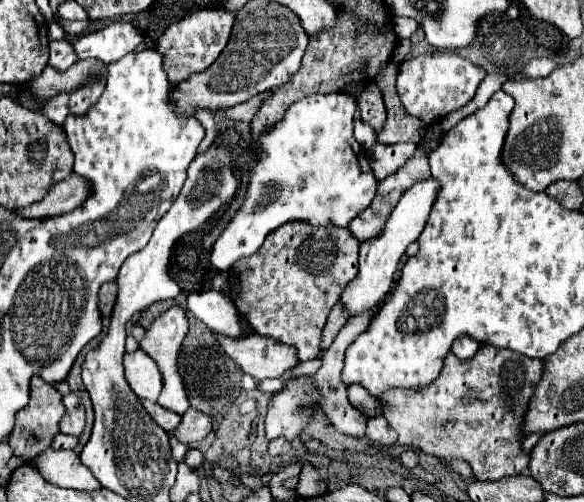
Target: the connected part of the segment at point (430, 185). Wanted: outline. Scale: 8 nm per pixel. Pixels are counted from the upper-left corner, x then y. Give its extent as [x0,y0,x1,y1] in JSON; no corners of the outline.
[340,179,438,317]

